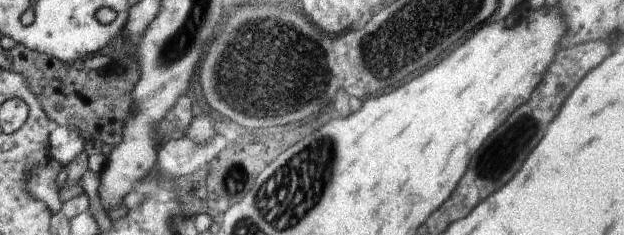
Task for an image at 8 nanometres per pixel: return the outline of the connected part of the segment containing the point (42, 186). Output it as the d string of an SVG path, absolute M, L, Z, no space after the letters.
M52 158L49 166L31 170L29 180L27 180L29 194L33 194L33 198L37 198L37 200L43 200L52 214L62 207L62 202L59 200L60 188L57 184L57 174L61 172L62 168L62 164Z

